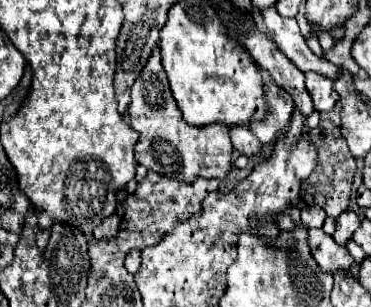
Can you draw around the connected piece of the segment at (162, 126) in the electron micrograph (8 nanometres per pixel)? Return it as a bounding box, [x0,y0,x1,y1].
[129,49,231,183]

